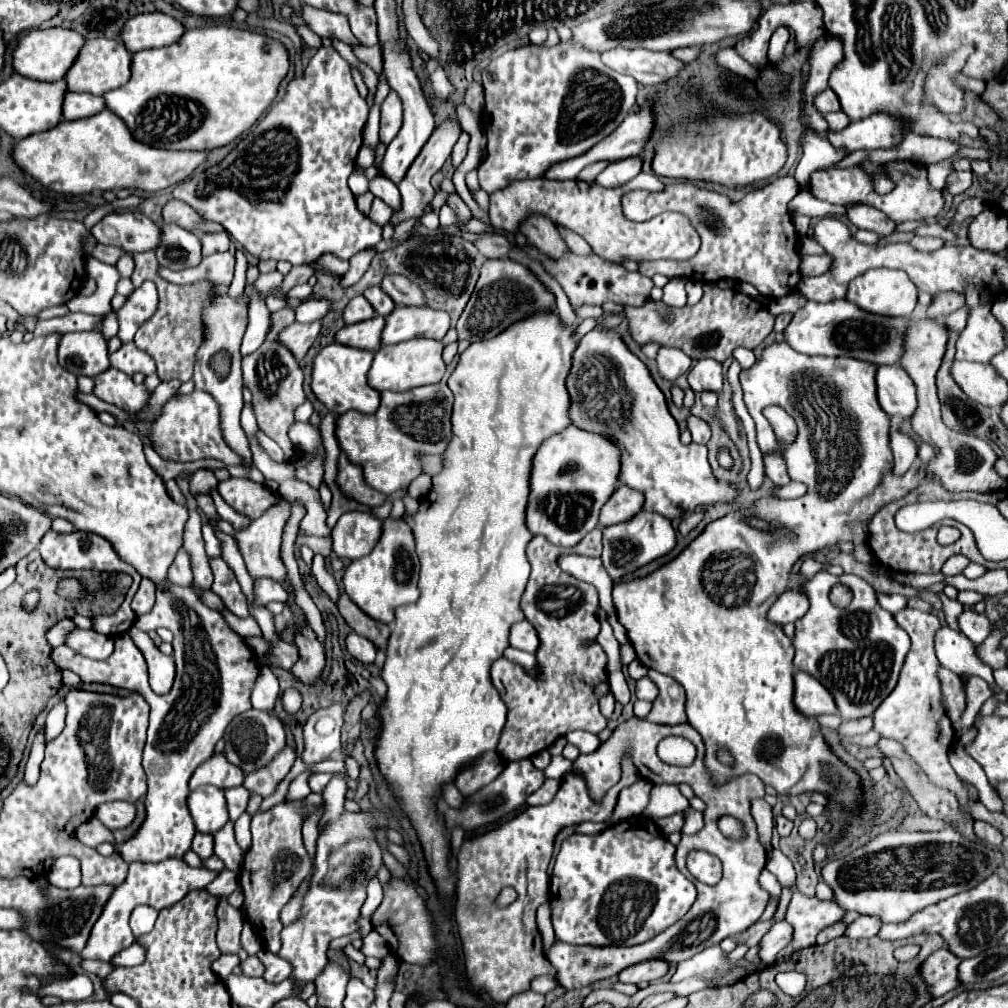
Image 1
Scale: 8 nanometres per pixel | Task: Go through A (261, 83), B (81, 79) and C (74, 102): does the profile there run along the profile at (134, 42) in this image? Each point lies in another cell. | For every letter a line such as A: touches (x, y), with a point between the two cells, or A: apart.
A: touches (161, 46)
B: touches (126, 47)
C: apart

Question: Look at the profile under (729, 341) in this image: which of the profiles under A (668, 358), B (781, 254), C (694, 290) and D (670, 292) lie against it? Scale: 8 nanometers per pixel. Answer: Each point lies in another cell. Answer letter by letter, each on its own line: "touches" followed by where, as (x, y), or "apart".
A: touches (679, 349)
B: touches (710, 282)
C: touches (700, 299)
D: touches (671, 305)

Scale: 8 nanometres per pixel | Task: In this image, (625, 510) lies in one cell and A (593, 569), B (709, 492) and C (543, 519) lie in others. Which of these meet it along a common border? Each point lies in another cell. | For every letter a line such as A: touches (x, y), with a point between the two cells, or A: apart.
A: apart
B: touches (635, 489)
C: touches (605, 503)

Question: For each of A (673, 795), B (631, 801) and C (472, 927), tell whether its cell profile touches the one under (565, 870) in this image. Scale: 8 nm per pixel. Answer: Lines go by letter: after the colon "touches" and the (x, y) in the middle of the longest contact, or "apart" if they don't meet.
A: touches (648, 817)
B: touches (625, 819)
C: touches (549, 887)

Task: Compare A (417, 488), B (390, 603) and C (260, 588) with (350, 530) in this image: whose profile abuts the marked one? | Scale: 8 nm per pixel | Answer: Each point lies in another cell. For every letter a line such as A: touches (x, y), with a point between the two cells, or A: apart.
A: apart
B: touches (372, 547)
C: apart

